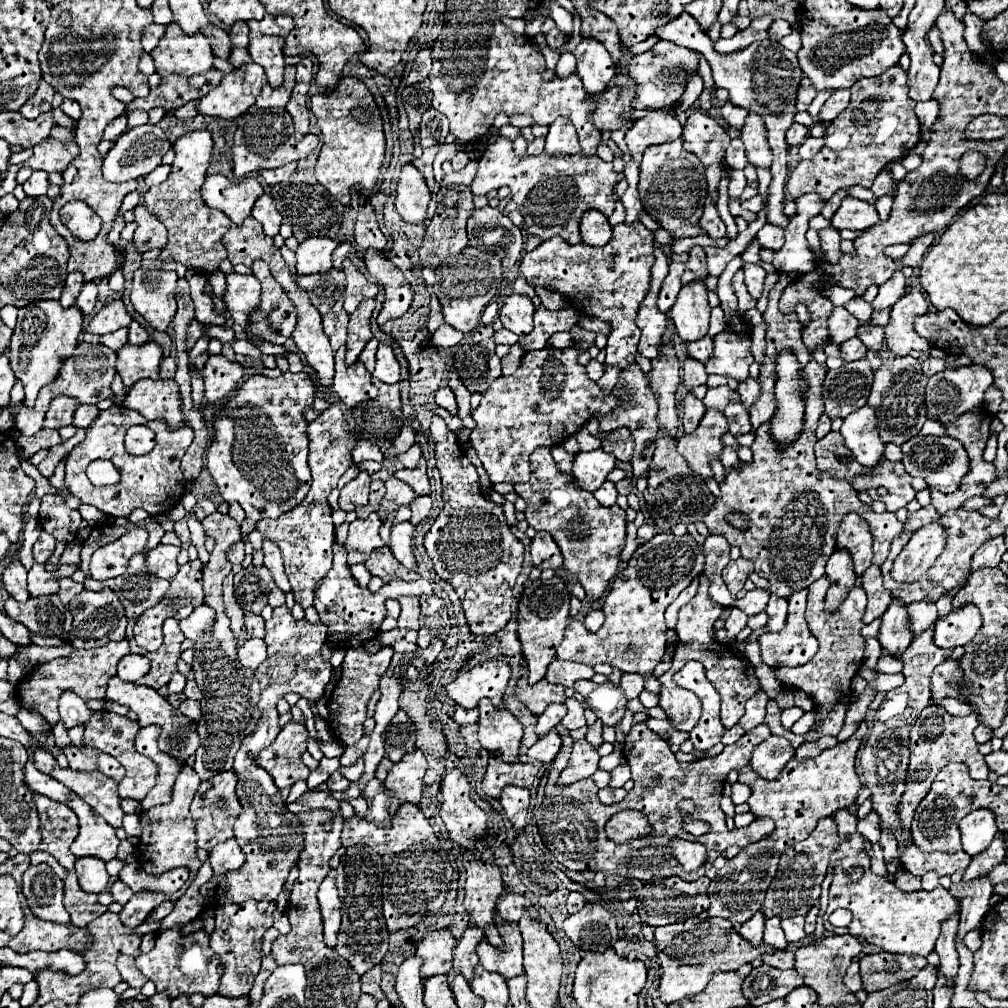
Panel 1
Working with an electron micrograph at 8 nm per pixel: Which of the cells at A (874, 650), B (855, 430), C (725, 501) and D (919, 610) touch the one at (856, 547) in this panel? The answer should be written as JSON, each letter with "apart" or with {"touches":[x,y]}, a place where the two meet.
{"A":"apart","B":"apart","C":{"touches":[868,529]},"D":"apart"}

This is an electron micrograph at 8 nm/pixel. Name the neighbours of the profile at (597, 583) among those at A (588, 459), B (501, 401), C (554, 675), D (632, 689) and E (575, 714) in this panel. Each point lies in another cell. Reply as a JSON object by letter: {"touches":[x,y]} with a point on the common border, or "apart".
{"A":{"touches":[578,485]},"B":{"touches":[528,464]},"C":"apart","D":"apart","E":"apart"}

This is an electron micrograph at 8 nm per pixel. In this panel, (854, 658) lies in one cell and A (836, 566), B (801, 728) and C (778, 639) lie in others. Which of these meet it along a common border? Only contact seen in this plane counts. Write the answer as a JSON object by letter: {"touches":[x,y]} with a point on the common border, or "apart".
{"A":{"touches":[825,595]},"B":{"touches":[814,721]},"C":{"touches":[811,632]}}

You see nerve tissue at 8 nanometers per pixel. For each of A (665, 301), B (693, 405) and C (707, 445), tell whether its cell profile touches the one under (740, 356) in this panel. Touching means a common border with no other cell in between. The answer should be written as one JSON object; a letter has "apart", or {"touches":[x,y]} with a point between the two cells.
{"A":"apart","B":"apart","C":"apart"}

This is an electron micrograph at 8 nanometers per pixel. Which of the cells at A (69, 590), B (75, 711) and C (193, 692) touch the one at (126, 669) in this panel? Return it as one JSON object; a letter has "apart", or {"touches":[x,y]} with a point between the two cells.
{"A":"apart","B":"apart","C":"apart"}

